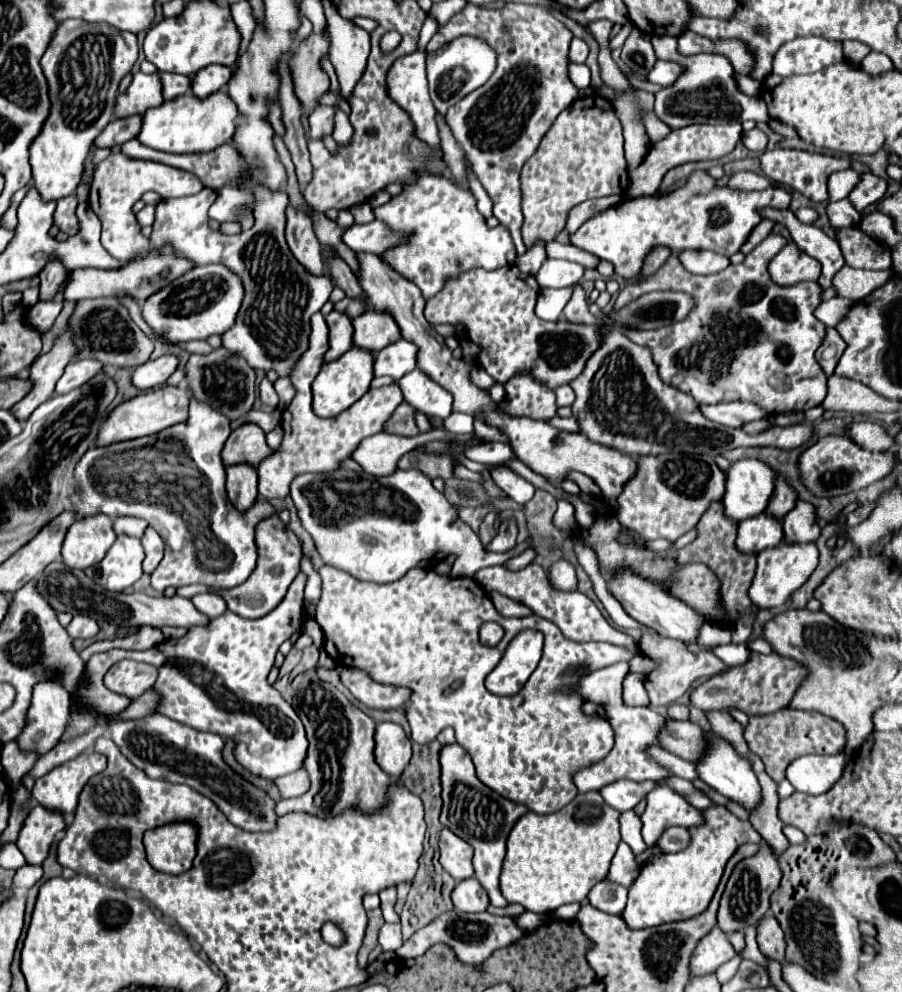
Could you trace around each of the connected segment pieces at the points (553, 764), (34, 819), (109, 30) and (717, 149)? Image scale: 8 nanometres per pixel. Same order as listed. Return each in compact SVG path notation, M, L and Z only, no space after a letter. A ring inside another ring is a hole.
M323 566L319 574L323 578L323 592L317 602L315 620L325 632L327 654L337 664L367 670L377 682L409 688L411 696L409 702L405 702L405 716L411 726L411 740L429 744L443 728L453 728L457 742L475 764L477 778L493 792L523 804L537 814L557 812L577 796L577 788L571 780L573 772L603 760L611 752L611 724L605 718L587 716L583 712L585 698L575 692L575 688L581 678L595 670L621 660L633 660L635 654L631 650L609 642L569 642L553 622L541 616L503 618L491 604L487 592L477 586L475 578L453 578L425 568L413 568L405 578L389 584L363 582L333 566ZM483 622L497 622L505 628L505 638L493 648L479 642L479 626ZM525 628L535 628L545 634L541 662L519 694L495 696L485 688L485 678L497 666L513 636ZM445 644L449 644L449 650L443 648Z
M35 806L17 838L17 846L23 852L25 862L33 866L41 866L59 830L65 830L63 816L49 812L41 806Z
M65 20L57 28L41 58L41 68L49 78L51 114L29 150L33 186L41 200L57 202L77 190L89 146L111 122L119 82L131 72L137 62L137 52L137 36L109 24Z
M693 124L687 128L679 128L679 130L671 130L671 134L667 138L663 138L661 142L657 142L655 146L651 146L651 150L647 152L643 164L635 170L629 172L629 194L631 196L651 196L659 190L661 178L675 166L681 166L685 162L699 162L699 160L689 160L689 158L721 158L725 154L729 154L735 144L741 140L741 124L725 124L725 126L707 126L707 124Z

